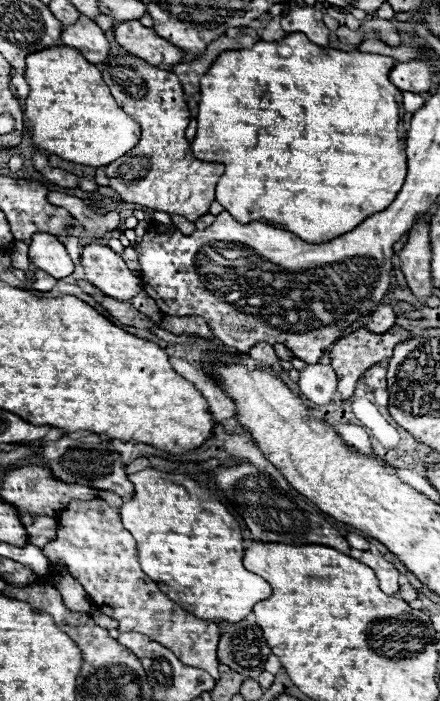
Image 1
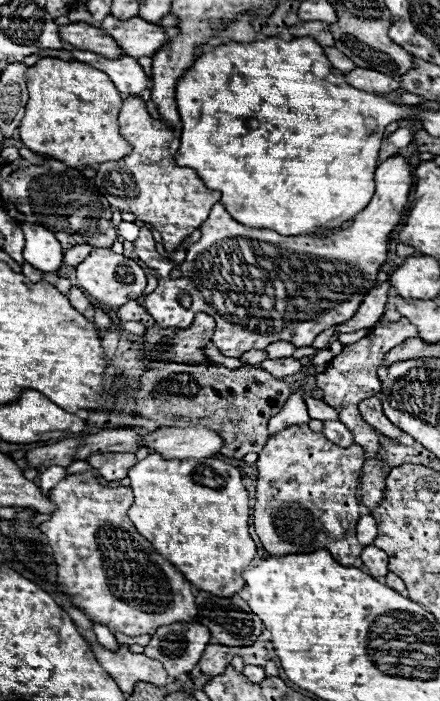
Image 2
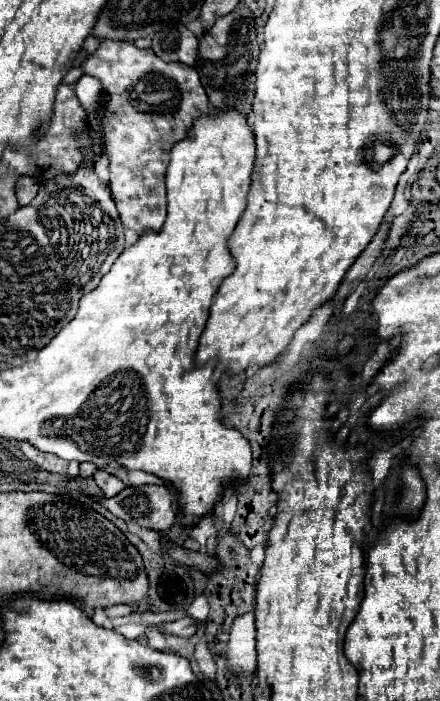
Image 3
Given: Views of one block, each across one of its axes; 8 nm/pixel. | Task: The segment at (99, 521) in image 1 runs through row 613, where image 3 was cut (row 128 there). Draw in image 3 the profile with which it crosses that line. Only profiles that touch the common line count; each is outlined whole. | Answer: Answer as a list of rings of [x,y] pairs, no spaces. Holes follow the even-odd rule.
[[[102,40],[98,50],[82,60],[82,72],[98,78],[102,82],[102,90],[106,92],[108,102],[104,104],[104,146],[110,158],[110,190],[120,212],[122,224],[126,228],[142,234],[146,228],[160,230],[166,220],[166,186],[164,174],[170,162],[170,148],[178,140],[182,140],[192,126],[194,118],[210,112],[208,96],[200,84],[198,72],[192,66],[178,62],[164,62],[154,54],[152,48],[140,50],[130,42]]]

